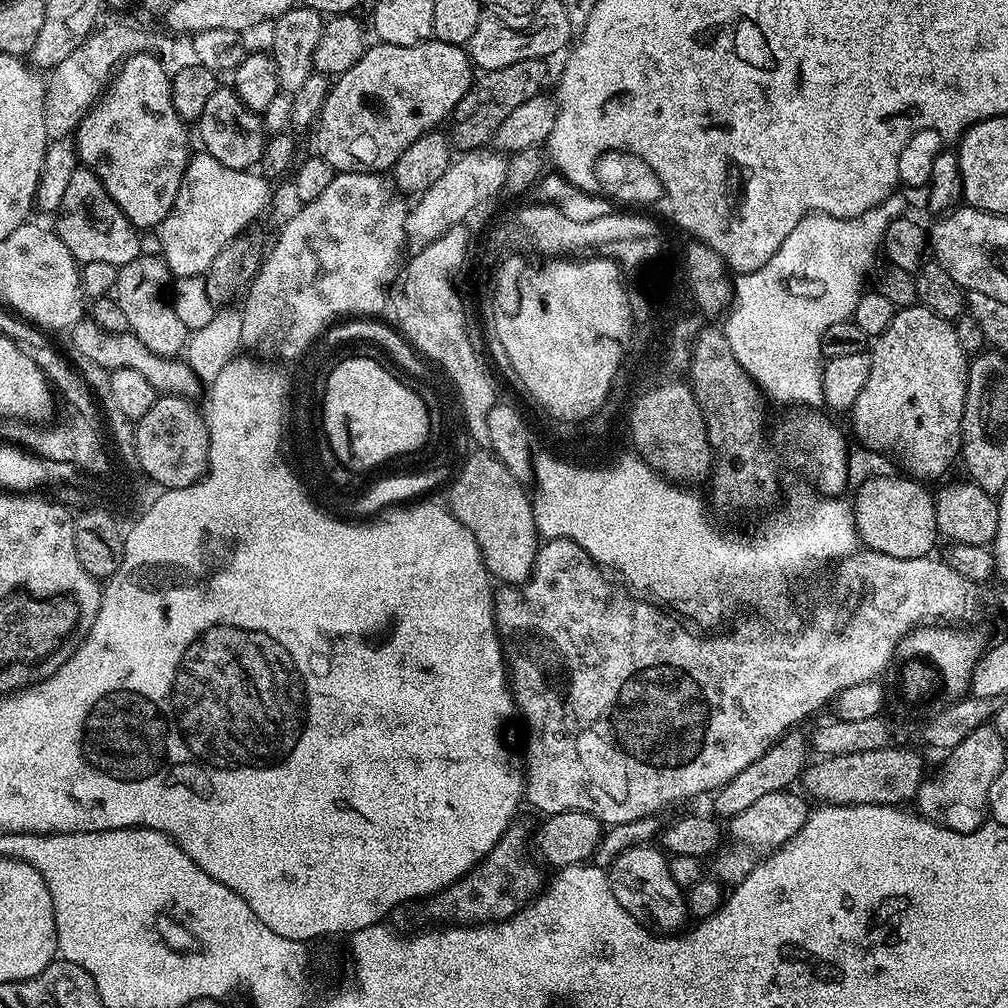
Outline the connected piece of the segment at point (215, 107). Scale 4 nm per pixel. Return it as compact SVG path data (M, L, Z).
M216 87L206 102L206 110L202 110L198 127L200 140L204 143L203 151L222 162L222 166L230 166L230 170L252 170L259 165L266 139L264 122L261 113L247 108L235 88Z

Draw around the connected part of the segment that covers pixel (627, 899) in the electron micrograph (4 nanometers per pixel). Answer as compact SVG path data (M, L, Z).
M635 846L627 849L618 854L617 860L606 871L614 898L618 898L622 910L629 912L641 924L664 934L672 934L685 927L686 896L674 878L670 878L668 856L659 847Z

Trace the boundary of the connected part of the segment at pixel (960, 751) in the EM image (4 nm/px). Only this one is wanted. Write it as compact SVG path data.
M991 723L974 729L956 748L947 753L948 761L937 776L929 775L920 781L914 804L927 819L955 832L973 832L985 823L989 815L988 791L1002 768L1006 741L992 729Z

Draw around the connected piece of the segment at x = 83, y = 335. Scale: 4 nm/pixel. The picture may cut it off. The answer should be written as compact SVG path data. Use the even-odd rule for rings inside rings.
M81 322L71 329L70 336L76 343L76 348L85 356L84 360L98 364L101 367L111 370L113 368L129 368L138 370L138 374L143 374L150 381L150 386L156 388L160 394L175 394L185 398L195 397L198 379L192 372L191 366L180 358L169 358L159 356L150 351L138 337L131 334L109 334L100 329L97 324L91 322Z

